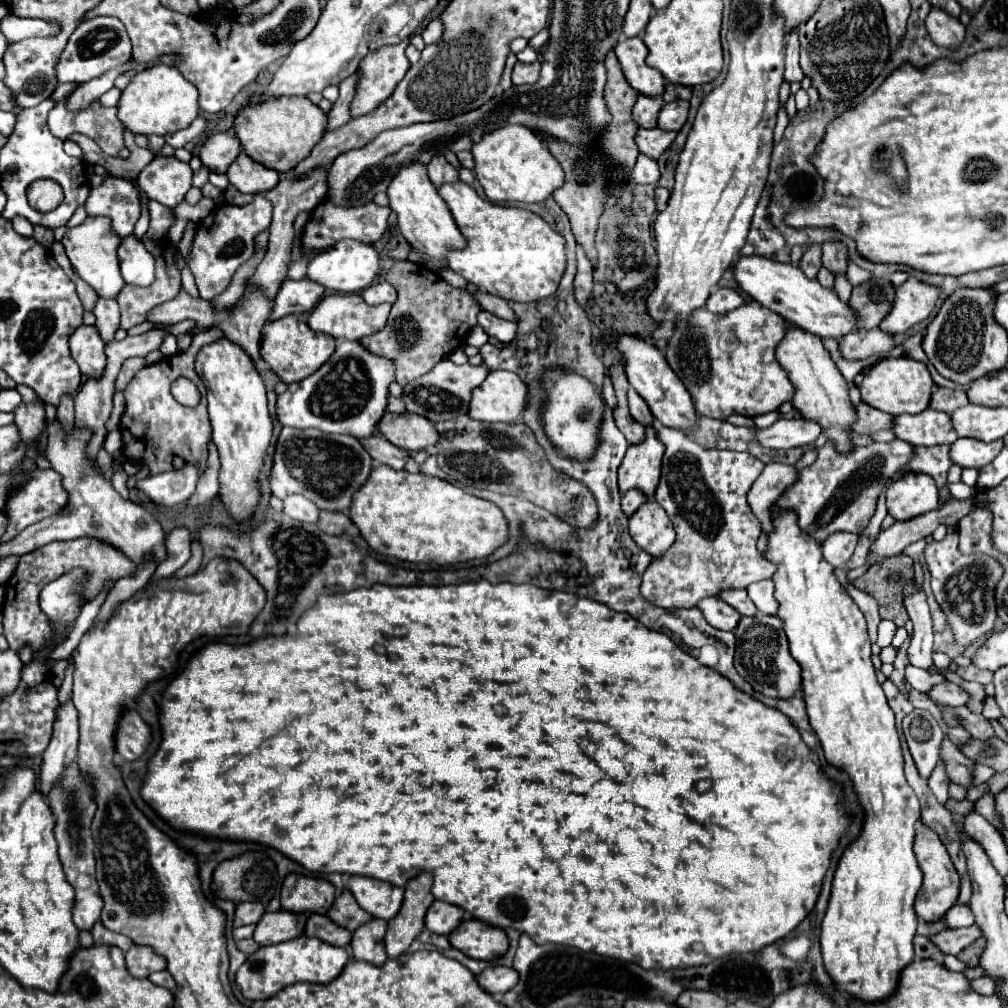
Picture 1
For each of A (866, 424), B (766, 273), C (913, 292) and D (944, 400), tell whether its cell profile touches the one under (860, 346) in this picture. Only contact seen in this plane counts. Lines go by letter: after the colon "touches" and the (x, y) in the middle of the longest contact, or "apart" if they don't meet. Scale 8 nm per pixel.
A: apart
B: touches (846, 333)
C: touches (886, 333)
D: apart

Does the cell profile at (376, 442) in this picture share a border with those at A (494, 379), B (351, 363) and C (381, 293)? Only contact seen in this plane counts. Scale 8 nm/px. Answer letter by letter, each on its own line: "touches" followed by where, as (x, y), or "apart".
A: apart
B: touches (368, 436)
C: apart

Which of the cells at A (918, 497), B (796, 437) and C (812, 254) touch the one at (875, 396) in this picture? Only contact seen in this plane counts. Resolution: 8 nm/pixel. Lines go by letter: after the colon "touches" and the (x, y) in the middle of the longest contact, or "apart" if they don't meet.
A: apart
B: apart
C: apart

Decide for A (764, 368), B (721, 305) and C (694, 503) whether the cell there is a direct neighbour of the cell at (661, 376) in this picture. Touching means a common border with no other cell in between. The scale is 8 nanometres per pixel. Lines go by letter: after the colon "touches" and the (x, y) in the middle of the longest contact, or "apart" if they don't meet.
A: touches (682, 383)
B: apart
C: touches (668, 426)

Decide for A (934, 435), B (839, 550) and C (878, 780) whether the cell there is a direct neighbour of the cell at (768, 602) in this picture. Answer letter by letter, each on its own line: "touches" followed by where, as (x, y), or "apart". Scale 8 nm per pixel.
A: apart
B: apart
C: touches (774, 596)

